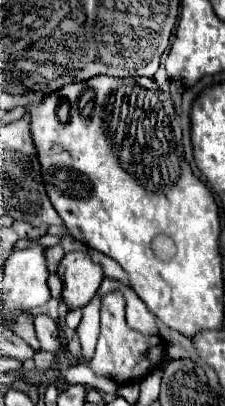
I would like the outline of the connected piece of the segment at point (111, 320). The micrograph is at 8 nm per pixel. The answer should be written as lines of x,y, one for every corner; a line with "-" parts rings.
119,290
103,294
101,300
101,334
97,340
97,352
87,364
97,376
109,378
117,384
141,380
147,372
165,362
165,346
161,336
143,336
131,330
125,322
125,298

